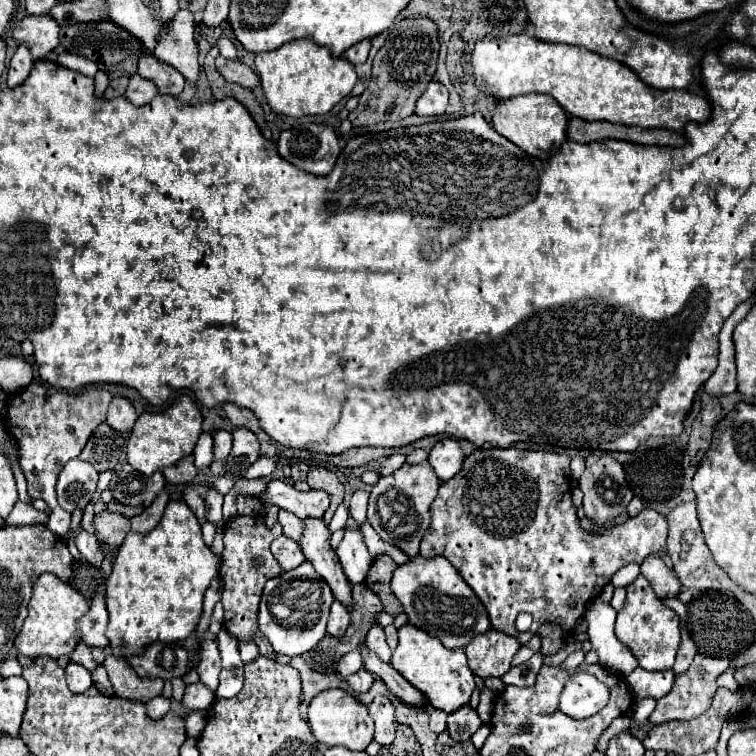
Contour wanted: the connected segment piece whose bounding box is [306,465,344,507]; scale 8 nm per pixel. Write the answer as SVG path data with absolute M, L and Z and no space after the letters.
M310 467L308 471L308 477L306 477L306 483L312 487L312 489L324 489L332 495L332 503L334 507L338 507L342 501L344 501L344 487L340 483L340 479L336 477L334 471L326 469L326 467Z

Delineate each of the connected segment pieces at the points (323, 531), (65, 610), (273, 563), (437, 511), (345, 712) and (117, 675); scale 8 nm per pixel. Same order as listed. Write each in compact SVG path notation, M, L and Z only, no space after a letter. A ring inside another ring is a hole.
M308 517L304 519L304 531L300 539L302 553L306 561L314 565L314 569L324 577L324 581L330 585L334 597L344 603L346 607L352 605L352 595L350 595L350 585L342 573L340 561L336 553L330 547L330 529L324 525L322 519Z
M42 573L34 587L32 587L32 599L28 603L28 617L24 621L22 631L18 633L14 647L24 657L60 657L70 655L76 643L80 641L80 633L76 629L76 619L82 617L88 611L88 601L72 589L66 581L58 579L52 573Z
M234 517L224 527L224 553L222 553L222 565L220 565L224 629L228 629L240 641L252 639L258 645L260 655L270 659L274 659L274 651L268 639L262 637L256 623L256 615L258 615L258 603L260 603L264 583L282 573L278 561L270 553L270 543L280 535L282 535L280 523L266 527L262 517ZM256 559L262 559L262 563L256 565Z
M480 447L464 459L456 477L440 485L438 497L432 503L428 533L424 533L424 541L420 543L420 555L446 557L484 603L492 627L518 637L522 645L530 641L532 631L520 633L514 623L520 613L530 613L534 617L534 633L542 635L542 653L550 655L564 645L566 637L574 631L576 619L584 615L588 603L602 593L612 575L628 563L640 565L650 553L664 551L666 537L666 517L652 509L644 509L626 523L604 529L598 535L586 533L578 525L576 507L570 499L570 457L548 451L518 451L514 447Z
M328 689L318 693L308 705L308 725L316 741L324 747L346 747L350 751L364 751L374 737L374 721L368 715L366 705L342 689Z
M108 655L102 665L104 665L104 669L108 671L110 683L112 683L114 693L116 693L118 697L136 699L136 701L146 703L146 701L154 699L156 695L160 695L160 691L162 691L162 687L164 687L164 681L160 681L160 679L140 679L140 677L128 667L128 663L126 663L122 657Z

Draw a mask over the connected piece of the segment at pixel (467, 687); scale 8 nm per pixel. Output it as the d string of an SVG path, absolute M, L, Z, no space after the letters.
M410 623L398 629L398 647L392 655L392 667L400 671L402 677L408 679L418 691L422 691L430 699L432 707L446 713L454 713L456 709L466 705L476 687L474 673L468 667L464 649L446 649L440 639L430 637Z

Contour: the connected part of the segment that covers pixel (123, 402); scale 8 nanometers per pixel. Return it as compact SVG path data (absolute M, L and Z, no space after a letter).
M112 397L110 409L108 409L108 419L106 419L106 423L112 429L116 429L120 433L128 433L132 429L132 425L136 423L136 419L138 419L138 413L130 405L128 399L124 399L124 397Z

